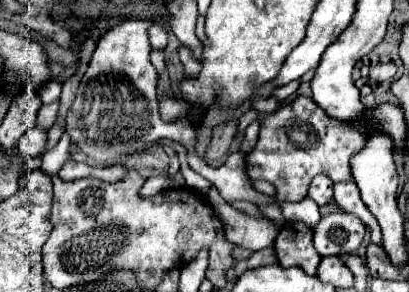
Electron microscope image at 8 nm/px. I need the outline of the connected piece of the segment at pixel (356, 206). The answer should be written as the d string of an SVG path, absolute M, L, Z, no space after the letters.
M341 182L335 184L335 202L343 212L355 214L371 232L371 242L379 244L381 242L381 228L377 224L377 220L371 216L371 212L365 208L359 192L357 192L357 184L355 182Z

